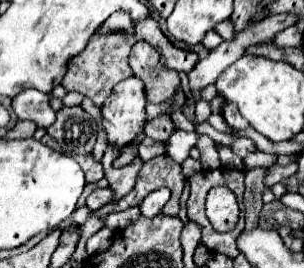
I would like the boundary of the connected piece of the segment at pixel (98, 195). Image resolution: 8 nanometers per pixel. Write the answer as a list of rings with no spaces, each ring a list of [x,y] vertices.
[[[106,187],[106,189],[94,189],[94,191],[88,195],[86,205],[88,205],[90,209],[100,209],[100,207],[104,207],[106,203],[110,203],[112,199],[114,199],[114,191],[112,191],[110,187]]]

